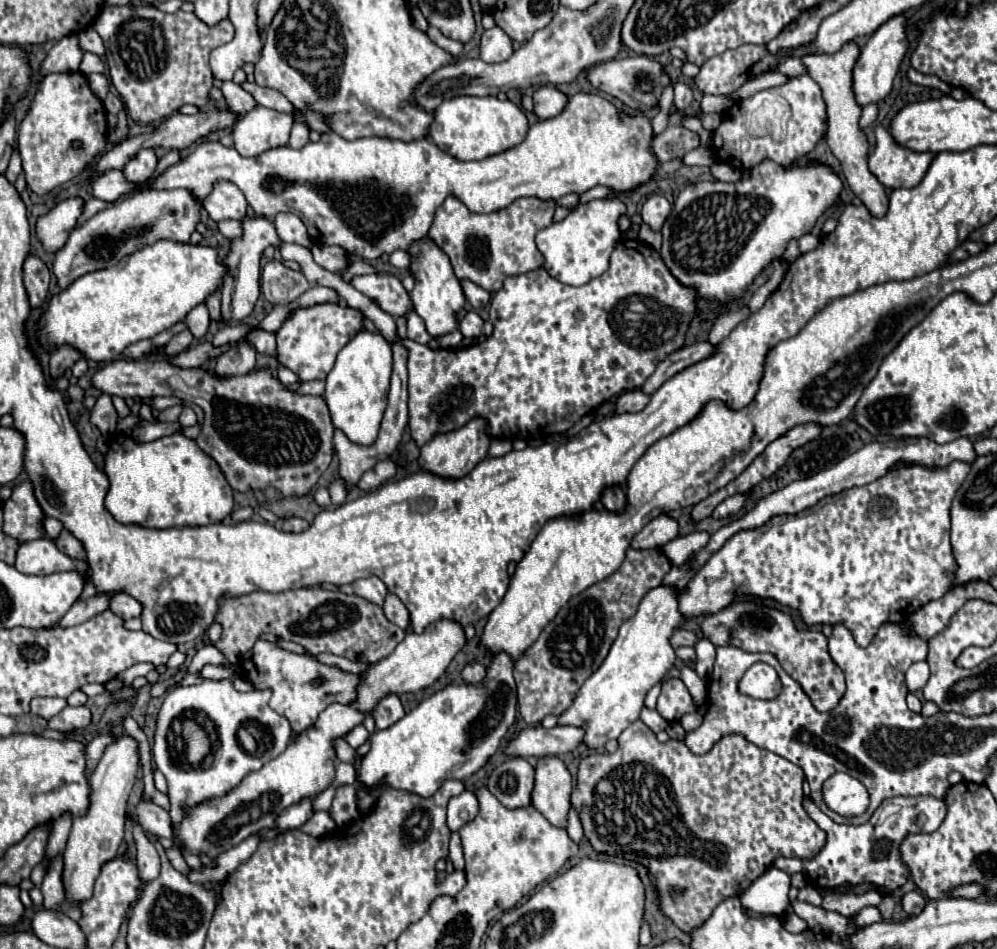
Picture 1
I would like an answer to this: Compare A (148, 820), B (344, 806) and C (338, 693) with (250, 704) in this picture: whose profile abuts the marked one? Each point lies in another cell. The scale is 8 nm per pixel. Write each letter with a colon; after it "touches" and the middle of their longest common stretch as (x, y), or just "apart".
A: touches (170, 819)
B: apart
C: touches (273, 709)

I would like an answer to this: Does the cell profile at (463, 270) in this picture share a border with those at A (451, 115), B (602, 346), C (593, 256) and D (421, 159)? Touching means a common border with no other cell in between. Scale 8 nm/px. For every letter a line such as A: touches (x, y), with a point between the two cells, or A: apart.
A: apart
B: touches (515, 275)
C: touches (536, 244)
D: touches (483, 212)

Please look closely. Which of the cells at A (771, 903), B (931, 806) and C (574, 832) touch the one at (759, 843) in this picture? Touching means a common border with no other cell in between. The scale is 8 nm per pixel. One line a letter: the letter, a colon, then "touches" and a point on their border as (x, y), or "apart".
A: touches (756, 878)
B: touches (818, 825)
C: touches (579, 819)

